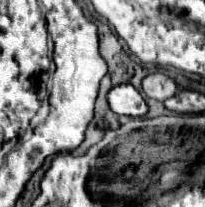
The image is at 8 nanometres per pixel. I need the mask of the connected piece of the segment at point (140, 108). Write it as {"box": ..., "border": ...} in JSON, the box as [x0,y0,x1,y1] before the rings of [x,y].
{"box":[109,85,147,117],"border":[[[117,85],[109,91],[109,107],[117,115],[127,117],[145,117],[147,103],[143,95],[133,85]]]}

